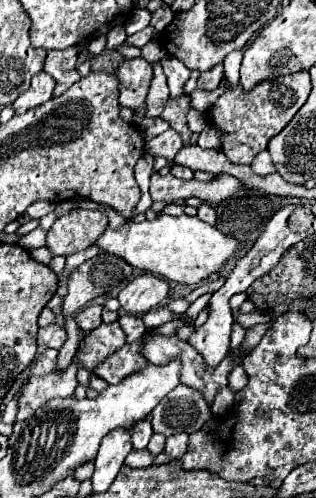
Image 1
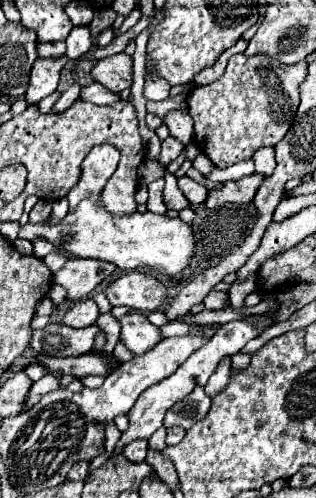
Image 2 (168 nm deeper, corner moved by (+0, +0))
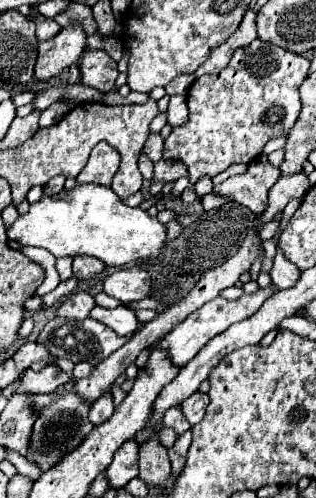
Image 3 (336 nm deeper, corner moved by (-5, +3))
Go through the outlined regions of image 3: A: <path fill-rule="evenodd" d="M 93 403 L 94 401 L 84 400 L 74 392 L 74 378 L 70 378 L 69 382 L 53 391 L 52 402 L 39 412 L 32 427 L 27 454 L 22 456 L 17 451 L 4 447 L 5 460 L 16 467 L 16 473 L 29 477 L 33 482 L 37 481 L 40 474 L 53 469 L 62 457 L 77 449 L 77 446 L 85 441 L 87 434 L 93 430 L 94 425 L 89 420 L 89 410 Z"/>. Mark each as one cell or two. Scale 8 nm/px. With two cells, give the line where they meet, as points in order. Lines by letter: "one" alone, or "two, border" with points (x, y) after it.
A: two, border (24, 455), (33, 462), (42, 472)

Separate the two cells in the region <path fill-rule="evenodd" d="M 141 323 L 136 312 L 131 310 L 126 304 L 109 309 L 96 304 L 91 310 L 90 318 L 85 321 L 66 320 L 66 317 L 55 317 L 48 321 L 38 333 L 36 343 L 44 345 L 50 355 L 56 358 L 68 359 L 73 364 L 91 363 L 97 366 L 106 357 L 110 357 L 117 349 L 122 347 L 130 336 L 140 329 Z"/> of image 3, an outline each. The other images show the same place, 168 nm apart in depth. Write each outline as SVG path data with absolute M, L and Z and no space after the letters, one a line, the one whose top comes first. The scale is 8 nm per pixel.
M96 304L94 309L91 310L90 319L101 321L121 337L133 336L141 326L136 312L126 304L118 305L118 307L112 309L103 308Z
M55 317L52 321L48 321L38 333L36 343L44 345L50 355L56 358L68 359L73 364L91 363L97 366L106 357L110 357L117 349L122 347L130 336L121 337L117 335L113 329L107 327L94 319L87 318L85 321L66 320L66 317Z

